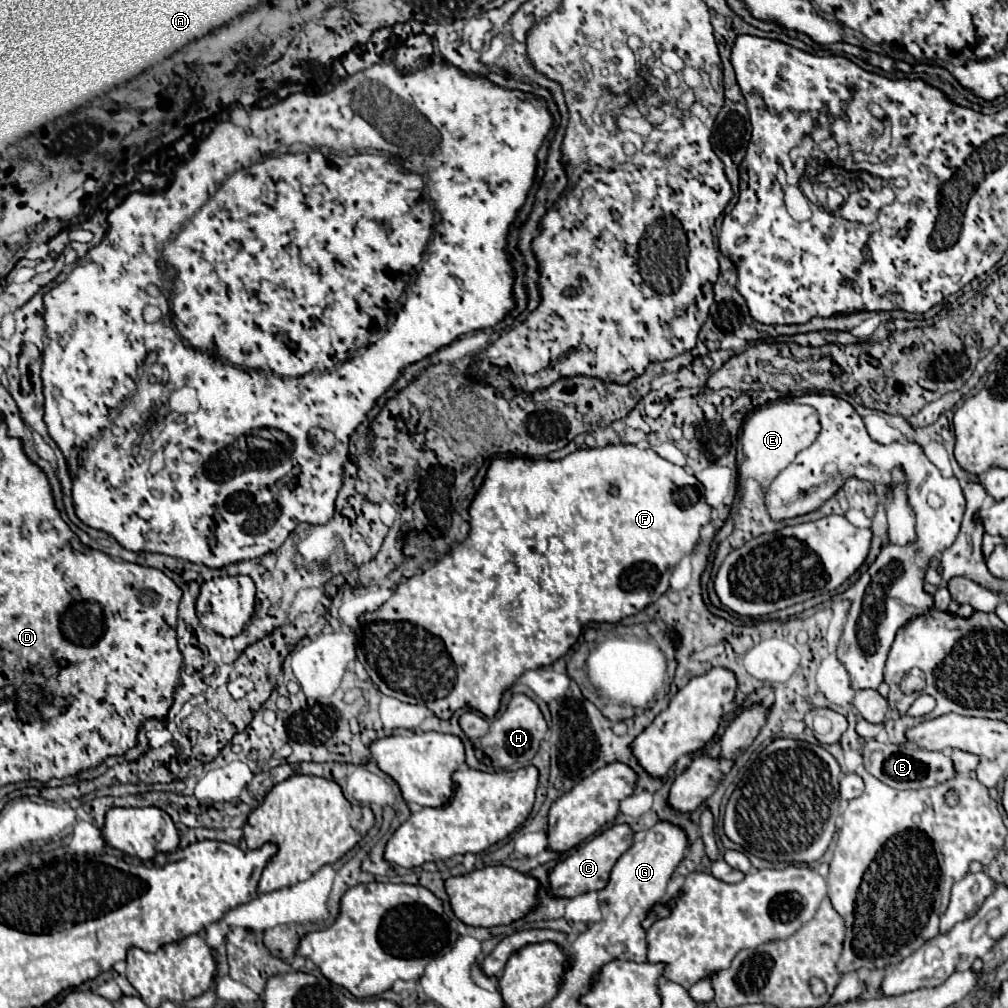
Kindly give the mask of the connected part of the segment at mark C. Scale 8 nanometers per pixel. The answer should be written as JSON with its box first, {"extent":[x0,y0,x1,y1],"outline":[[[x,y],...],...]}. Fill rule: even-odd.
{"extent":[549,824,633,898],"outline":[[[625,824],[611,826],[609,830],[597,834],[595,838],[579,846],[573,854],[569,854],[563,862],[559,862],[555,868],[549,870],[549,894],[553,898],[575,898],[579,894],[605,888],[611,868],[631,844],[633,844],[633,832]]]}

